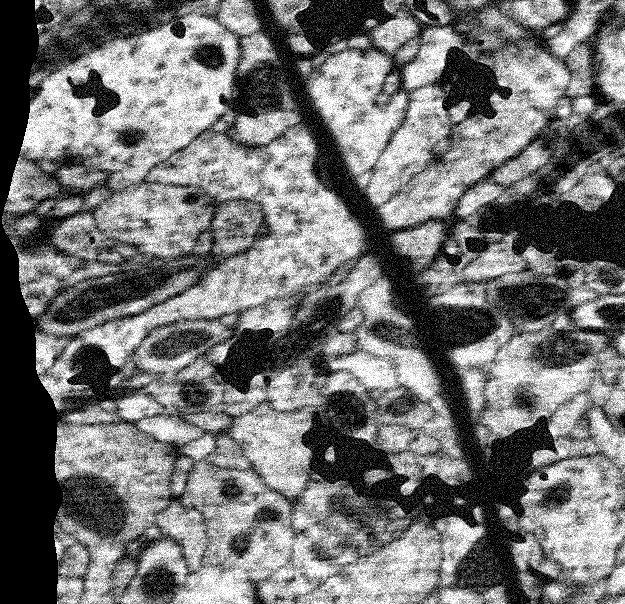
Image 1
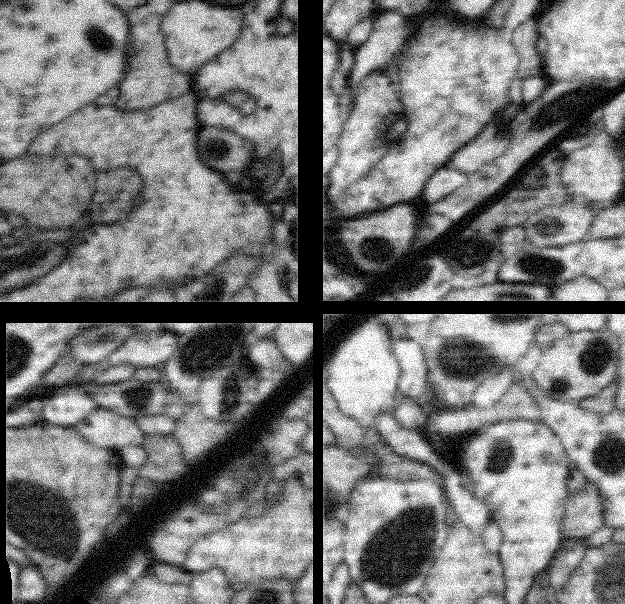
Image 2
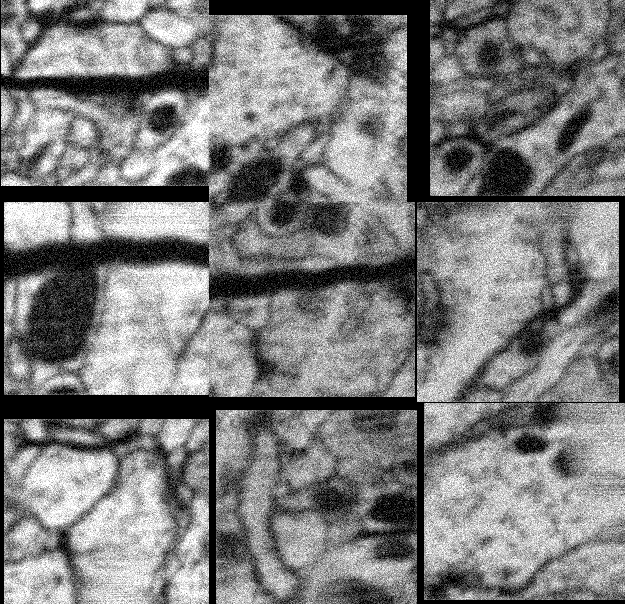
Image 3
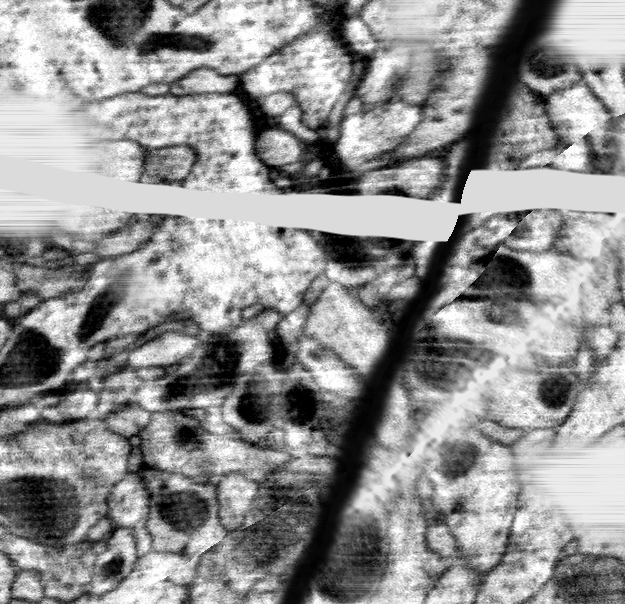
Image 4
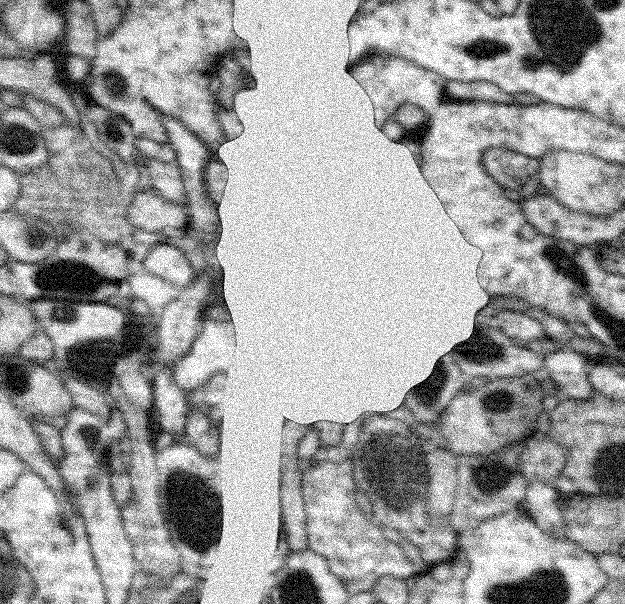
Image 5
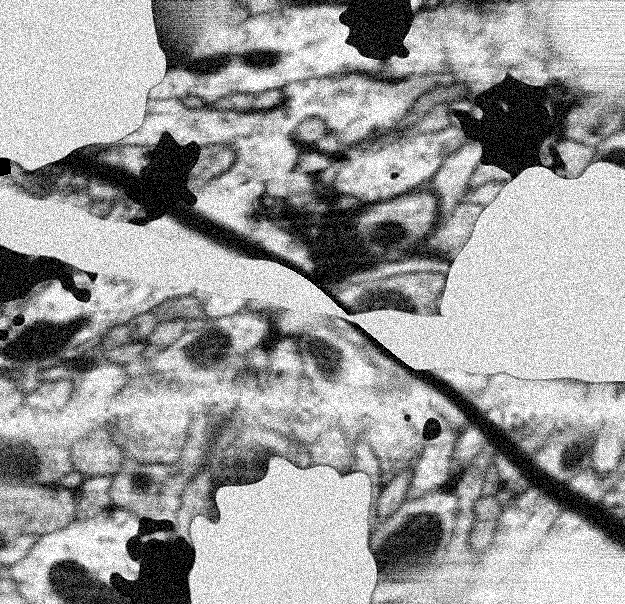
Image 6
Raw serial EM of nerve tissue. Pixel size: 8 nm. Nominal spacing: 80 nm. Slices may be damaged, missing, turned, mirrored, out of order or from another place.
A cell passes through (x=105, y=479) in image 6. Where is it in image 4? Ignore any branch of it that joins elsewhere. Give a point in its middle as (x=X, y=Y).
(x=120, y=556)

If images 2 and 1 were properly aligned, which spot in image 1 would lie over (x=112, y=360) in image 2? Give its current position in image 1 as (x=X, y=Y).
(x=185, y=365)

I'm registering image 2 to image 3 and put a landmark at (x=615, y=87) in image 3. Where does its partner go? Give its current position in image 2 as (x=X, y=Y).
(x=100, y=254)

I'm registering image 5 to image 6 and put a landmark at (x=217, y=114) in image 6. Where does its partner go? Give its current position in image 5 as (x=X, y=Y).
(x=502, y=110)

